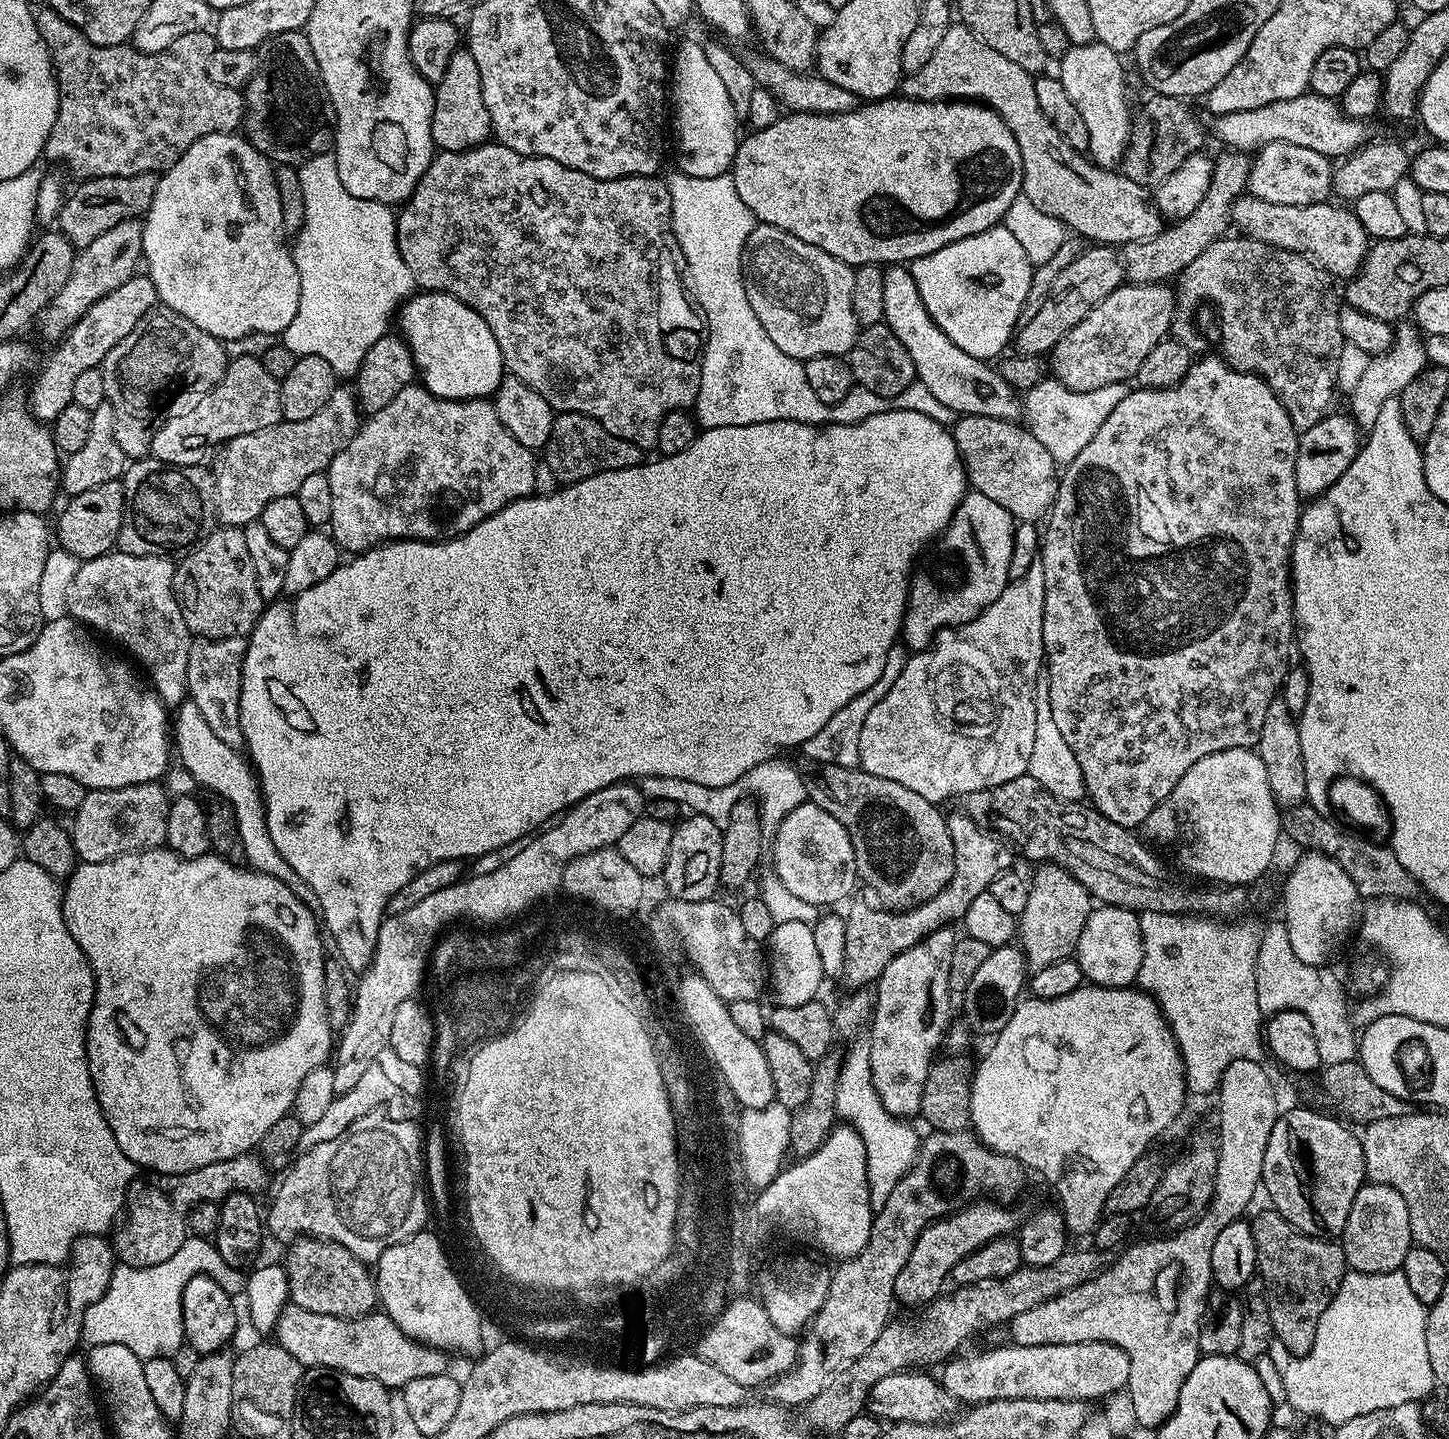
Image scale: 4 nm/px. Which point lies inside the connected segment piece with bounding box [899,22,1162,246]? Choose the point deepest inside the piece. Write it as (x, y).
(1096, 204)

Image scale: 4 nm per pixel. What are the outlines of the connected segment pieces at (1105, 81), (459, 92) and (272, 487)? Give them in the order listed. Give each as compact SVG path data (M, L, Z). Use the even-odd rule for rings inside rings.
M1099 42L1073 43L1066 55L1059 57L1058 75L1070 102L1078 106L1086 122L1086 131L1093 142L1100 140L1127 141L1134 123L1133 109L1128 109L1128 84L1124 81L1124 64L1121 53Z
M461 46L450 58L446 74L434 85L436 97L432 111L432 143L445 152L457 152L467 148L477 148L492 136L490 114L486 102L482 102L482 78L474 54Z
M338 386L330 402L310 418L281 420L266 430L242 434L219 449L220 465L215 465L217 478L217 514L224 526L243 526L259 521L262 510L274 498L297 495L299 486L310 474L324 472L330 462L354 438L362 423L360 405L351 387Z

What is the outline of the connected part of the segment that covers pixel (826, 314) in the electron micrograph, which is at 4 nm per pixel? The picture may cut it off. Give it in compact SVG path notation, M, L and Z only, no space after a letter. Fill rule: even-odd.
M757 223L744 244L742 274L746 298L750 298L758 322L762 322L766 334L770 334L782 354L790 354L790 358L801 362L819 356L847 357L858 331L853 305L853 265L834 258L834 254L826 254L826 250L818 250L818 246L810 246L810 242L802 242L802 238L794 238L786 230L778 230L778 226Z

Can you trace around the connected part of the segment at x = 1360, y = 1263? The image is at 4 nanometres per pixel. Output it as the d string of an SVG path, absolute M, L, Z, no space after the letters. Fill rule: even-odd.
M1366 1182L1358 1194L1354 1194L1354 1202L1350 1202L1350 1218L1346 1218L1338 1243L1353 1272L1386 1274L1401 1271L1406 1254L1414 1247L1406 1200L1390 1186Z

